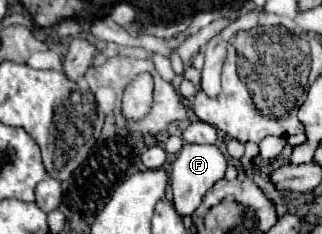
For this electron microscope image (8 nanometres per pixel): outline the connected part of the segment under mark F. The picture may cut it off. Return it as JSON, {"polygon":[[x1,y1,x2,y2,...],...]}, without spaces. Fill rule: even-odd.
{"polygon":[[186,143,178,153,176,153,176,161,172,163,172,191,174,191,174,205,178,209,178,213,182,217,192,215,194,209,200,205,204,193,224,177,226,173,226,165,228,159,224,157,224,153,216,147,216,145,198,145,198,143]]}

